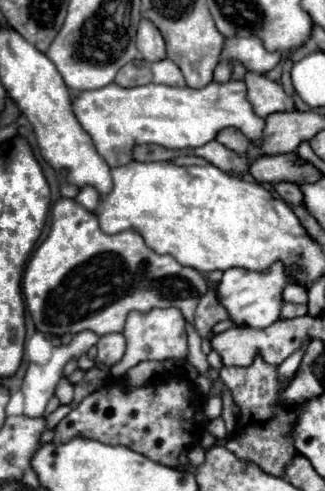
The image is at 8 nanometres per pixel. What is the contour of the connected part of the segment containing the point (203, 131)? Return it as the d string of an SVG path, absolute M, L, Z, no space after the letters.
M241 80L225 84L211 82L205 88L175 88L161 84L121 88L109 84L105 88L79 92L73 102L73 112L111 168L127 164L133 158L133 144L151 142L163 146L163 140L213 140L217 132L227 126L235 126L249 140L259 142L265 126L265 120L253 112L247 100L245 82Z

